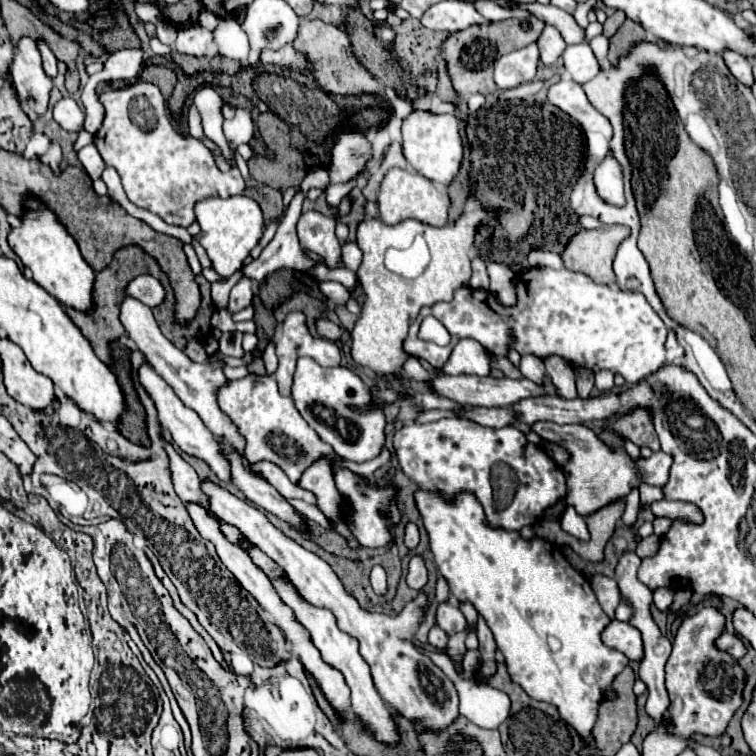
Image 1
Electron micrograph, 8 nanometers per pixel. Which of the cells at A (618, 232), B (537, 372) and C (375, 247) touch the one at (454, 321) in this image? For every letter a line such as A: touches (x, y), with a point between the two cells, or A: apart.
A: touches (589, 276)
B: touches (532, 354)
C: touches (419, 313)

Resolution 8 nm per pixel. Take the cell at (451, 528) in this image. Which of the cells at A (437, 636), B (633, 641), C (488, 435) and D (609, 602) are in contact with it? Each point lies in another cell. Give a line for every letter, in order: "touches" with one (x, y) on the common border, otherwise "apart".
A: apart
B: touches (612, 646)
C: touches (476, 499)
D: touches (597, 600)

